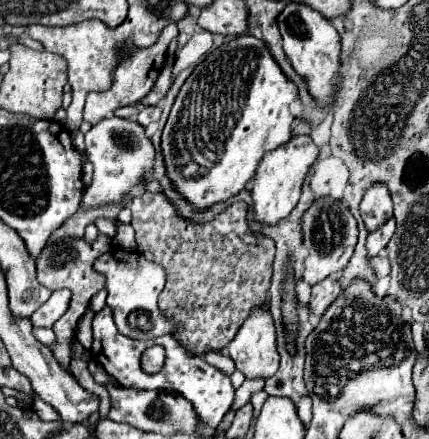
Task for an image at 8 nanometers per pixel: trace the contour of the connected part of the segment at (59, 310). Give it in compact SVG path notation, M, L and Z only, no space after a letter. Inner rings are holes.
M54 291L50 299L32 315L32 325L34 327L52 327L68 309L70 303L70 291Z

